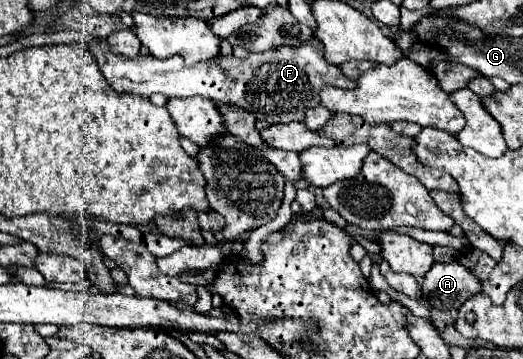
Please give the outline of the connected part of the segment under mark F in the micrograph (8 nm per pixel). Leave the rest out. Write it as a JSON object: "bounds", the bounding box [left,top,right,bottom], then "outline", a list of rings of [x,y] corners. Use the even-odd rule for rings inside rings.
{"bounds":[90,39,340,123],"outline":[[[310,39],[298,47],[278,47],[264,53],[248,53],[246,59],[234,55],[220,55],[196,65],[186,65],[180,55],[158,59],[140,55],[136,59],[110,53],[106,41],[90,43],[102,75],[118,91],[132,91],[144,97],[162,93],[166,97],[194,97],[200,95],[214,103],[234,103],[250,111],[258,121],[290,123],[302,121],[306,109],[318,105],[318,89],[324,83],[340,81],[340,71],[334,69],[322,53],[322,43]],[[332,67],[332,69],[330,69]],[[336,75],[336,77],[334,77]]]}

